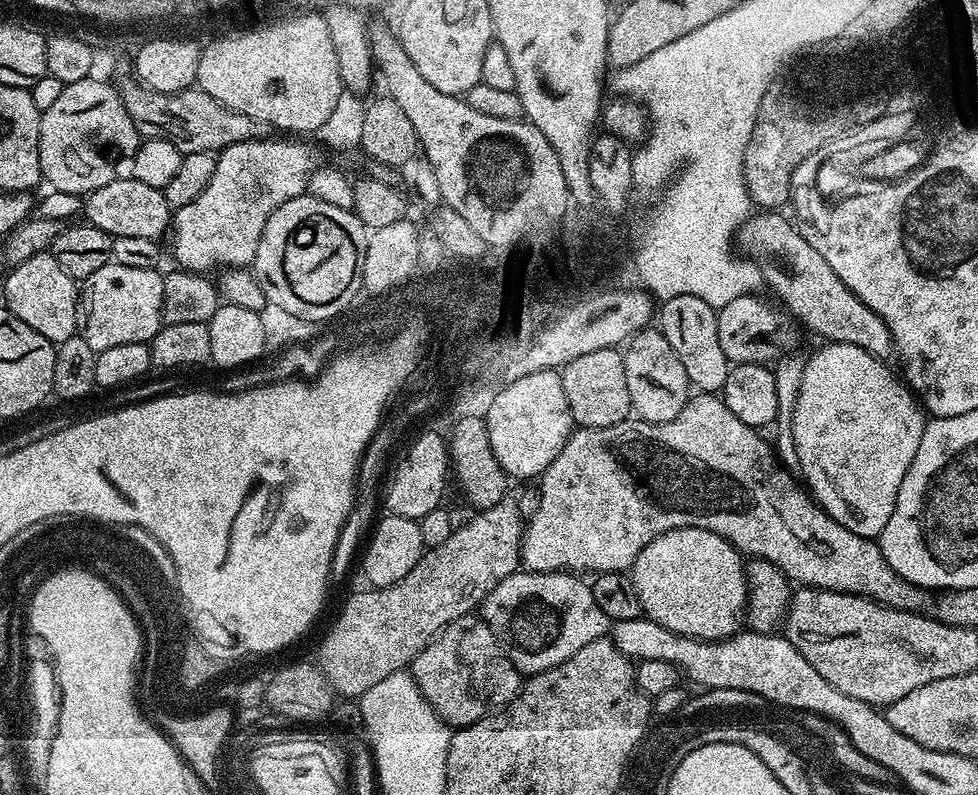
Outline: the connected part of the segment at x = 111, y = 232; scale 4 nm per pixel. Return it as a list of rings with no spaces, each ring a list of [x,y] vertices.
[[[131,178],[111,180],[106,186],[89,192],[83,204],[84,212],[88,215],[85,216],[87,223],[94,225],[98,230],[107,232],[108,235],[113,238],[125,236],[126,238],[150,238],[151,240],[159,241],[161,239],[160,235],[162,235],[164,231],[165,235],[165,233],[169,231],[172,223],[173,209],[169,208],[163,191],[154,186],[148,186],[146,182],[138,182]]]

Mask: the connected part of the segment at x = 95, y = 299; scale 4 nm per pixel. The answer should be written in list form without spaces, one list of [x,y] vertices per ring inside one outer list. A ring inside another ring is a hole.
[[[115,262],[103,264],[82,282],[78,292],[78,316],[82,321],[84,341],[96,351],[110,350],[110,346],[126,346],[130,342],[148,344],[160,333],[164,318],[164,276],[154,268],[122,266]]]

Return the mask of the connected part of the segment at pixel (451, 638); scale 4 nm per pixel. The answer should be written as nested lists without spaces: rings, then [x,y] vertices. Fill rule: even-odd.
[[[479,615],[450,622],[410,665],[410,675],[426,702],[449,727],[472,725],[509,704],[522,687],[522,673],[504,656],[496,635]]]

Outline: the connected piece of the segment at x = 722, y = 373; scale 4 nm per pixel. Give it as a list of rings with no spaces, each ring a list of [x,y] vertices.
[[[694,294],[672,296],[658,308],[658,331],[674,346],[674,354],[678,354],[686,369],[689,385],[704,394],[723,393],[730,367],[726,354],[722,354],[722,342],[718,342],[716,313],[717,309],[702,302],[702,298],[694,298]]]

